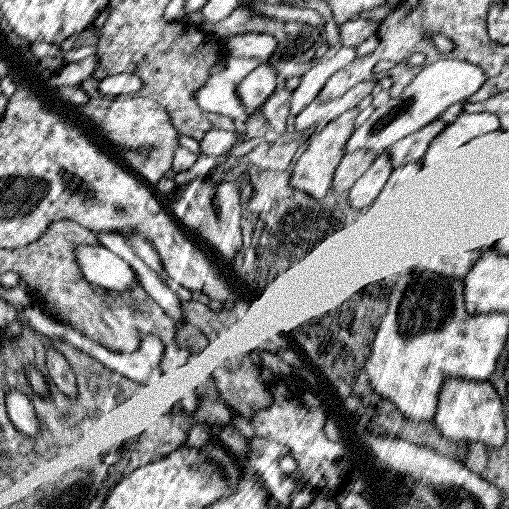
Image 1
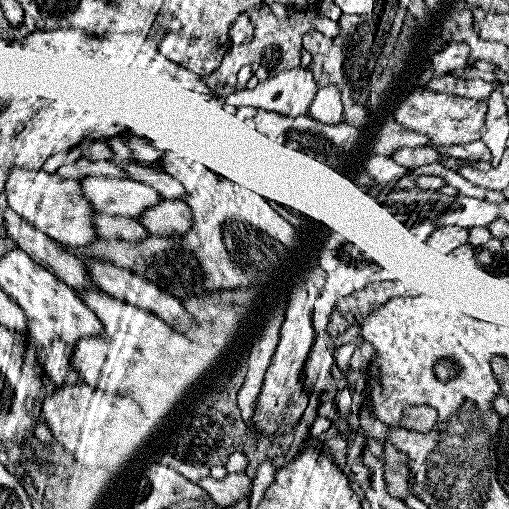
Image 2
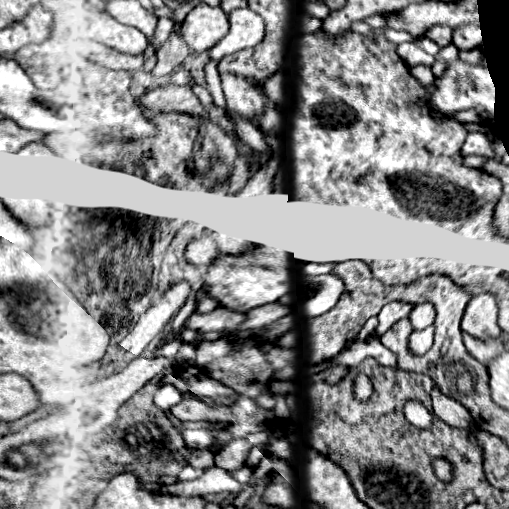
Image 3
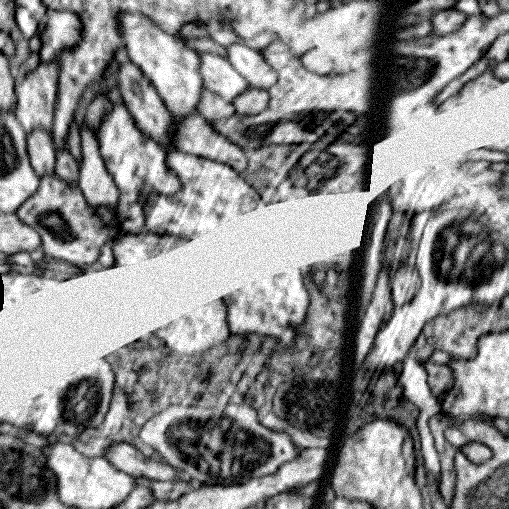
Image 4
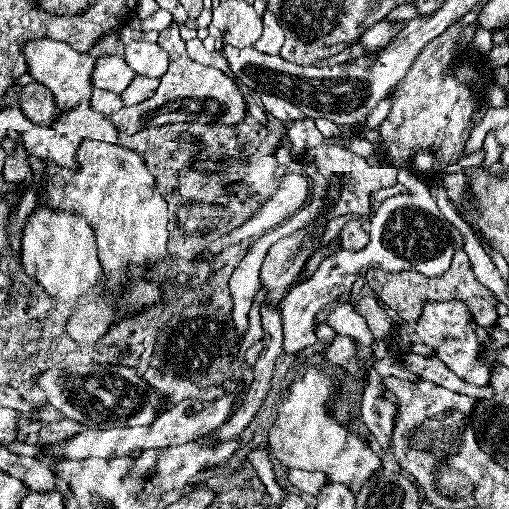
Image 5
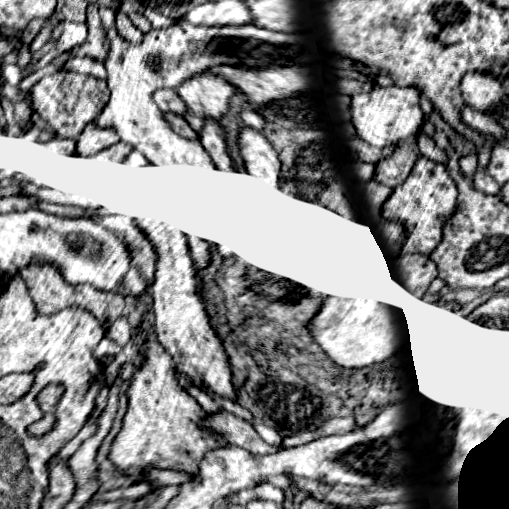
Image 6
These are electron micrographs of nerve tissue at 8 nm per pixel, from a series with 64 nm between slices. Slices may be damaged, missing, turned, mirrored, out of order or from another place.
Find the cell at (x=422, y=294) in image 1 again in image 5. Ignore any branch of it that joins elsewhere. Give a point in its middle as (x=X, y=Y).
(x=111, y=186)

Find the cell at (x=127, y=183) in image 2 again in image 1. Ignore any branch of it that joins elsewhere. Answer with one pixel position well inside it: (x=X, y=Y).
(x=412, y=148)

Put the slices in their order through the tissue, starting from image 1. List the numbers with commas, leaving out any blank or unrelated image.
1, 3, 5, 4, 2, 6

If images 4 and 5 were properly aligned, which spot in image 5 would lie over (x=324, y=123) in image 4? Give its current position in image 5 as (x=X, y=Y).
(x=199, y=108)

